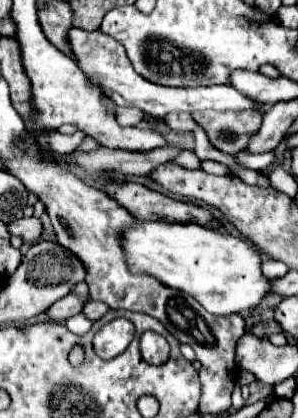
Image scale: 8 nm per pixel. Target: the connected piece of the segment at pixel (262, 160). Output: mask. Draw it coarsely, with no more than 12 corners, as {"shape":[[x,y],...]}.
{"shape":[[273,153],[249,155],[237,159],[255,171],[265,171],[275,161]]}

